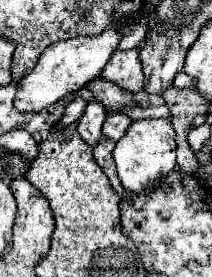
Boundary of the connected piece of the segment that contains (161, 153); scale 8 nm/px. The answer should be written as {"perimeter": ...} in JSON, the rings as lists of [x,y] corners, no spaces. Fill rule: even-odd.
{"perimeter":[[[137,120],[129,126],[127,134],[117,142],[113,150],[113,160],[117,164],[117,174],[121,184],[131,194],[143,194],[155,190],[165,176],[169,176],[175,162],[175,130],[169,120]]]}

